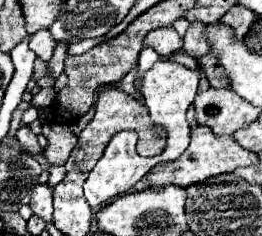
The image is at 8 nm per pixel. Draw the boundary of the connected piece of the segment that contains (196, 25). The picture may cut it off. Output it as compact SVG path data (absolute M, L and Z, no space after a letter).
M194 20L184 36L184 52L190 54L190 56L202 56L202 52L208 52L210 50L210 44L208 44L208 38L204 34L204 22L200 20Z

